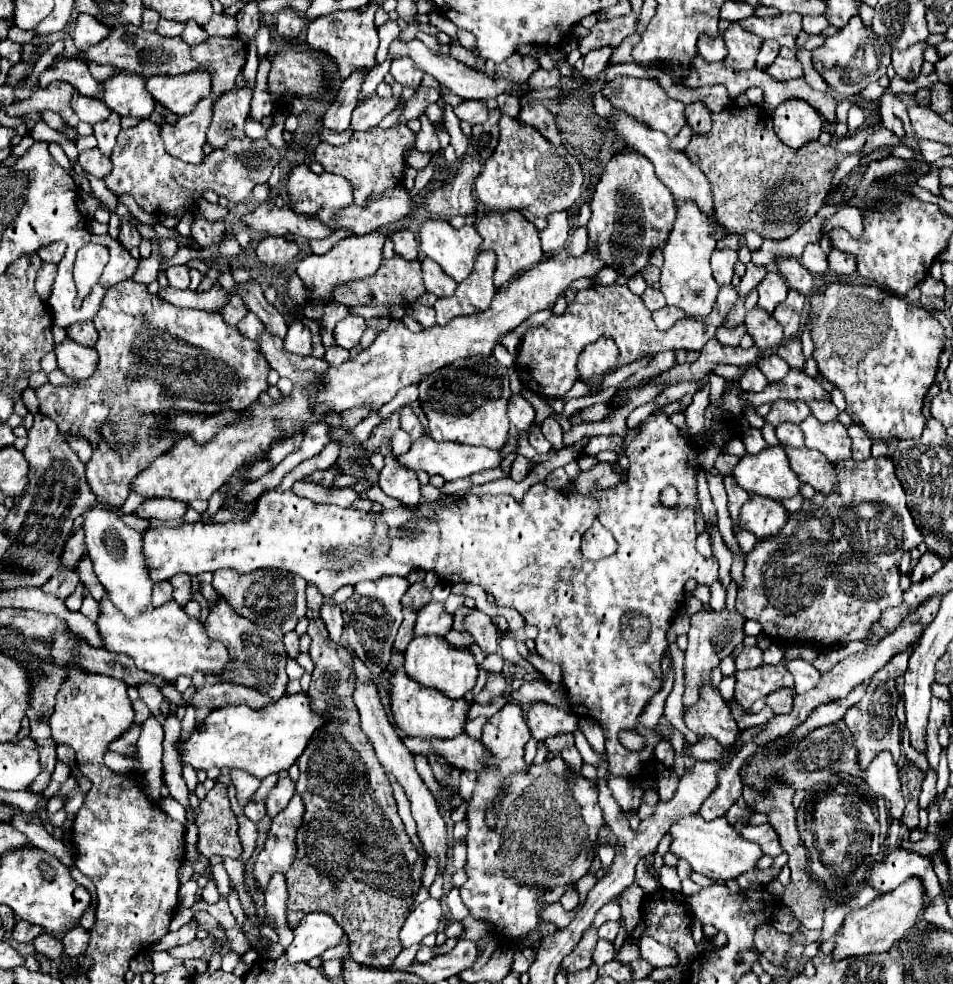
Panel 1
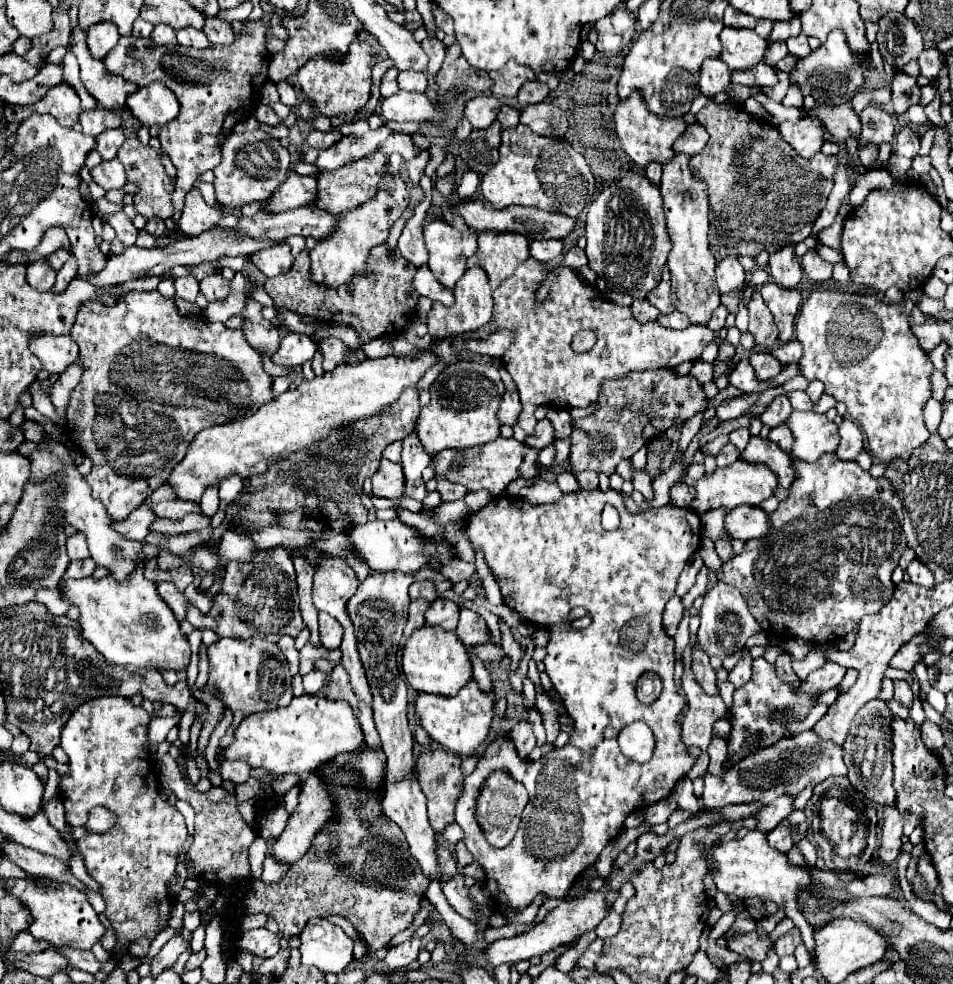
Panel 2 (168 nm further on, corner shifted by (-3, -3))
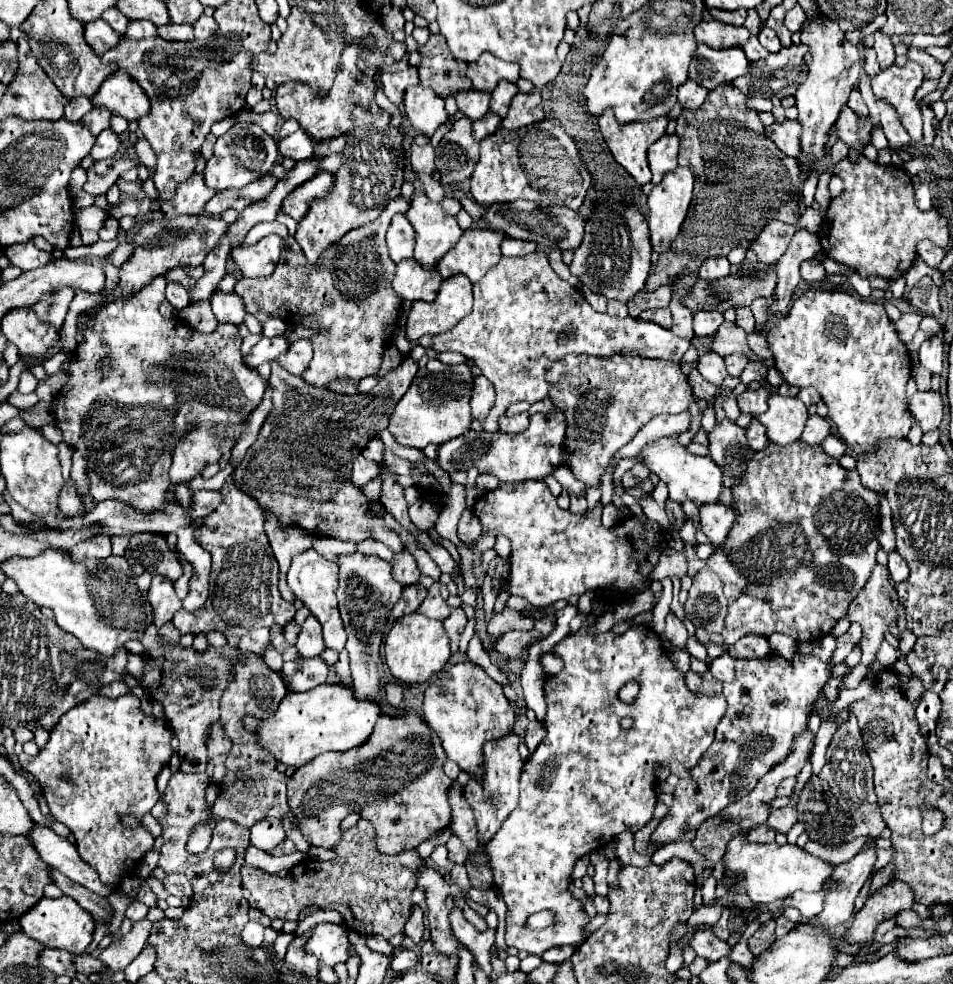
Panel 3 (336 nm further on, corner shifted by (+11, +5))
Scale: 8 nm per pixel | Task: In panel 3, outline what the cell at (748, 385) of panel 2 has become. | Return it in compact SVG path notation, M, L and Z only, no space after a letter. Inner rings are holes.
M705 352L705 354L701 354L699 360L697 360L697 370L699 370L699 374L701 374L707 382L717 384L717 386L721 386L721 382L723 382L725 376L727 376L723 358L721 358L719 354L715 354L715 352Z

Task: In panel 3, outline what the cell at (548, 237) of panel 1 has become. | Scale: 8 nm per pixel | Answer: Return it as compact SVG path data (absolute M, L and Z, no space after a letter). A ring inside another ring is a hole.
M505 238L503 244L501 244L501 254L503 256L527 256L531 252L535 252L535 244L533 242Z

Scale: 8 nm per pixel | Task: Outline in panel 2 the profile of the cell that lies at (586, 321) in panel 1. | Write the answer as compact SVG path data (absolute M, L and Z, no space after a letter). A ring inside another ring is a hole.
M535 258L525 260L515 274L503 280L493 292L495 330L517 330L513 346L501 360L517 384L523 402L519 426L527 436L533 436L535 432L533 410L537 406L591 406L599 400L603 382L625 378L629 372L637 370L675 368L681 362L693 362L701 358L705 346L715 338L715 332L703 324L691 324L685 330L671 330L659 326L659 322L639 322L635 320L631 306L611 302L597 288L579 280L573 270L557 266L553 266L553 270L557 270L559 276L541 308L535 308L533 296L545 280L547 270ZM585 330L597 332L597 342L589 352L575 354L571 348L573 336Z

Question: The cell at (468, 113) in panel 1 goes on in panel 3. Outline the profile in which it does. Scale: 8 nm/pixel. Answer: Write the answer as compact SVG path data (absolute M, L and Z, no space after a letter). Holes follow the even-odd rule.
M465 90L455 96L459 110L471 118L471 120L481 120L485 112L489 110L489 100L491 94L487 90Z

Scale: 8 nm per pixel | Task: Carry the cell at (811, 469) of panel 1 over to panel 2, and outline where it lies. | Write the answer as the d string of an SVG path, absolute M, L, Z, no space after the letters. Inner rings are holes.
M751 436L741 458L747 462L767 464L779 476L779 484L783 488L791 488L791 484L797 478L793 454L785 452L783 448L779 448L779 444L775 444L771 440L763 440L761 436Z

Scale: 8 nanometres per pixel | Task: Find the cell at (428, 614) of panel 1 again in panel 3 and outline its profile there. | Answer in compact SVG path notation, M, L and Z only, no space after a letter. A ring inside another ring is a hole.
M435 582L435 584L429 588L427 598L423 600L421 608L417 610L419 614L423 614L423 616L427 616L427 618L433 618L433 620L445 620L445 618L451 614L451 608L449 608L447 602L441 598L439 588L441 588L439 582Z

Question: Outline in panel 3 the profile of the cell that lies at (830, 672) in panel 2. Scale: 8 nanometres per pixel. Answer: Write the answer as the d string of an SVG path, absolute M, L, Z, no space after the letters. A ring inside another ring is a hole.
M853 622L847 634L837 638L837 656L833 656L833 664L843 662L849 656L849 652L859 644L859 640L861 640L861 624Z

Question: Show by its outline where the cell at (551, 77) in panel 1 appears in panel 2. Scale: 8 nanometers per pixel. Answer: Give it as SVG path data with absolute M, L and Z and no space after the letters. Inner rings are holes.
M533 80L533 82L527 82L523 84L523 88L519 90L517 98L523 106L527 104L537 104L537 102L545 102L547 96L549 96L549 86L547 84L541 84L539 80Z

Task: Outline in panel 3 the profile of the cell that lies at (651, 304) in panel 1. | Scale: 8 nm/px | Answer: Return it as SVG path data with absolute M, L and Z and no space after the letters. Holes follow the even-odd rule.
M605 202L603 206L595 206L591 210L585 226L585 240L581 242L581 248L575 250L569 270L591 292L609 298L609 316L627 318L627 306L621 302L631 300L645 286L651 268L651 252L653 248L649 242L649 228L643 214L625 202Z

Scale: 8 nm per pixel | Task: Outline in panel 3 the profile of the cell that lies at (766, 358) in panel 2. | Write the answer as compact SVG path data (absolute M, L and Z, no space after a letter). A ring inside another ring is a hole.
M731 354L731 356L725 358L725 366L727 366L727 372L731 376L741 376L743 368L747 366L747 362L749 362L749 358L743 356L743 354Z

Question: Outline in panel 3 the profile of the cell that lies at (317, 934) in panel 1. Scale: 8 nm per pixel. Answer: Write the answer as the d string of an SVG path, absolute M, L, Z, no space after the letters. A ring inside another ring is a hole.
M317 924L313 930L313 936L309 938L307 950L315 954L323 964L335 966L339 962L347 962L349 958L349 928L337 926L337 924Z

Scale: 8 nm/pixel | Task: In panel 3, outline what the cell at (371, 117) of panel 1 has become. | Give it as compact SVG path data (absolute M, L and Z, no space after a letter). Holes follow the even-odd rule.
M421 84L407 88L403 104L409 124L417 132L423 132L427 138L431 138L435 130L449 118L443 98L439 98L435 92Z

